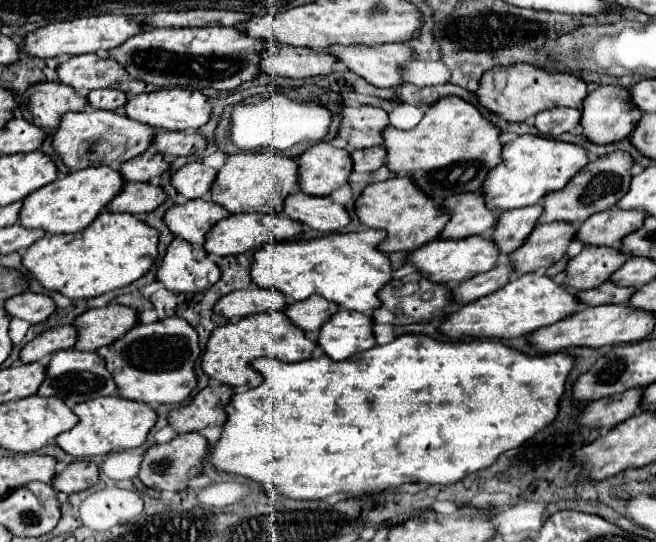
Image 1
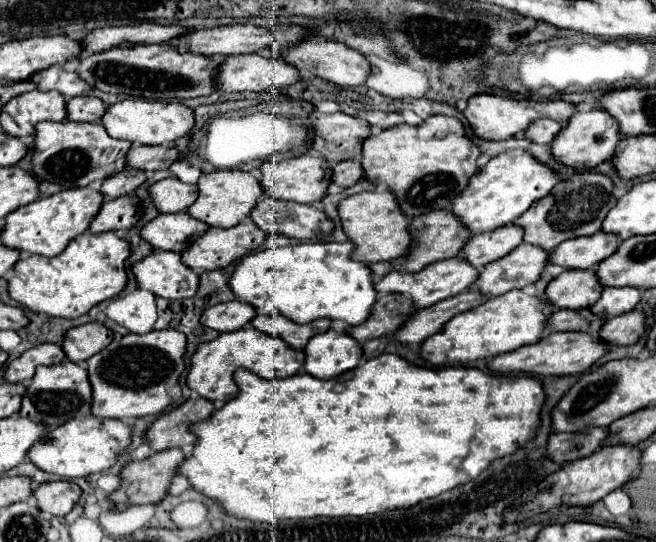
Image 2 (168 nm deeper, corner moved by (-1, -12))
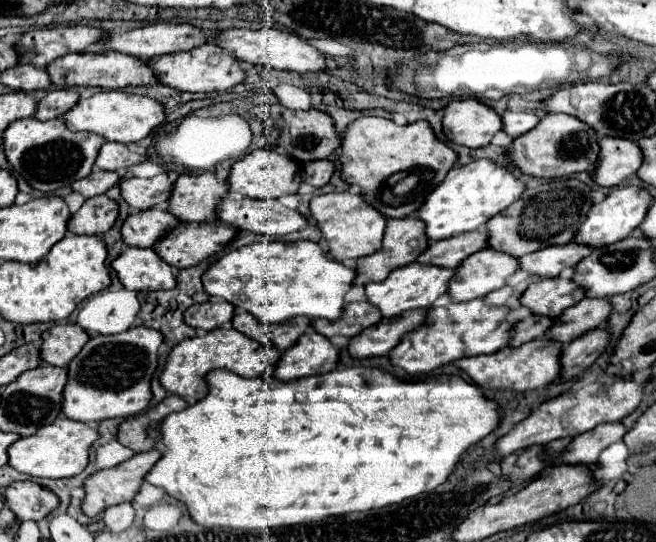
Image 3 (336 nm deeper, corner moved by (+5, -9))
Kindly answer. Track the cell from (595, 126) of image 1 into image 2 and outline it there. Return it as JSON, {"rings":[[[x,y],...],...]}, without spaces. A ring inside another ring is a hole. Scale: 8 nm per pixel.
{"rings":[[[594,108],[590,112],[576,112],[568,120],[566,128],[562,128],[562,132],[552,142],[552,154],[566,166],[594,168],[614,156],[620,140],[620,124],[616,124],[616,118],[608,116],[608,112],[602,112],[600,108]]]}

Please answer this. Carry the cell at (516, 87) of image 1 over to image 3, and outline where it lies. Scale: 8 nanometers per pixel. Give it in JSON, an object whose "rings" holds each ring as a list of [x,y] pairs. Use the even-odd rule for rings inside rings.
{"rings":[[[454,99],[444,109],[442,131],[452,143],[470,149],[486,147],[500,129],[500,115],[478,99]]]}

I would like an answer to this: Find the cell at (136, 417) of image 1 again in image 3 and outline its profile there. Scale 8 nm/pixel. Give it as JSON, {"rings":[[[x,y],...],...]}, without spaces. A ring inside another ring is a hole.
{"rings":[[[60,419],[52,425],[46,425],[36,431],[32,437],[20,437],[8,447],[8,465],[20,473],[30,477],[48,477],[48,479],[64,479],[74,477],[84,471],[88,463],[88,449],[98,439],[98,431],[90,429],[84,423]]]}

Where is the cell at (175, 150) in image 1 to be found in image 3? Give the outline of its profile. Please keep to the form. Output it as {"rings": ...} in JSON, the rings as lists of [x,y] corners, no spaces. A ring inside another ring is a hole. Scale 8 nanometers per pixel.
{"rings":[[[104,143],[102,149],[98,151],[94,165],[98,169],[104,169],[104,171],[124,173],[130,165],[136,165],[136,163],[142,163],[142,161],[146,161],[144,155],[128,151],[128,147],[122,145],[122,143]]]}

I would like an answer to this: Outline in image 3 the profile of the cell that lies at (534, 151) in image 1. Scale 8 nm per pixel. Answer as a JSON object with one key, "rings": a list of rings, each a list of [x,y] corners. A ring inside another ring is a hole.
{"rings":[[[476,159],[468,165],[454,165],[442,185],[438,185],[438,189],[434,189],[430,197],[426,197],[416,217],[424,221],[426,237],[430,241],[446,239],[458,233],[484,227],[490,217],[498,215],[508,205],[512,205],[524,189],[526,185],[514,179],[514,175],[506,167],[500,167],[488,159]]]}

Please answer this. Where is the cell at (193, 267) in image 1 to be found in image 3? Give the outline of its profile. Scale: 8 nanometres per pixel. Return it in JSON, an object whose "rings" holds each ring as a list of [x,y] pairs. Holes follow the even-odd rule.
{"rings":[[[126,247],[110,267],[116,271],[120,283],[132,291],[160,291],[172,289],[176,277],[172,267],[166,265],[154,249]]]}

